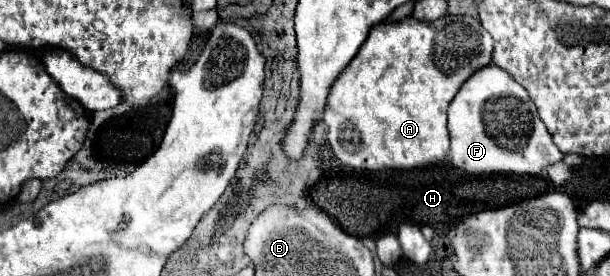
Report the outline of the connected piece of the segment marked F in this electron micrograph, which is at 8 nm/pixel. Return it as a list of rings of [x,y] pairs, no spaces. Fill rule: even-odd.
[[[495,64],[479,68],[463,82],[463,86],[459,88],[459,92],[448,106],[447,115],[451,142],[450,162],[455,168],[467,174],[493,174],[493,172],[543,174],[547,164],[563,160],[563,152],[553,144],[527,90]],[[499,110],[511,122],[511,128],[507,126],[505,120],[501,120],[501,124],[495,122],[495,118],[499,118],[495,116],[499,114]]]

